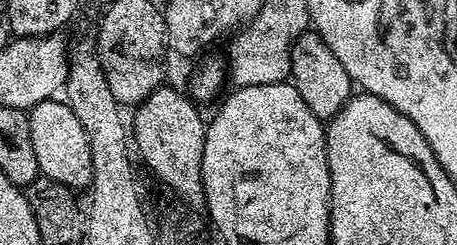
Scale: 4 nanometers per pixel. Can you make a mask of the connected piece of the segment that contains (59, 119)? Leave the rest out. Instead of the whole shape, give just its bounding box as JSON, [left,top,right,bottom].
[28,98,93,190]

